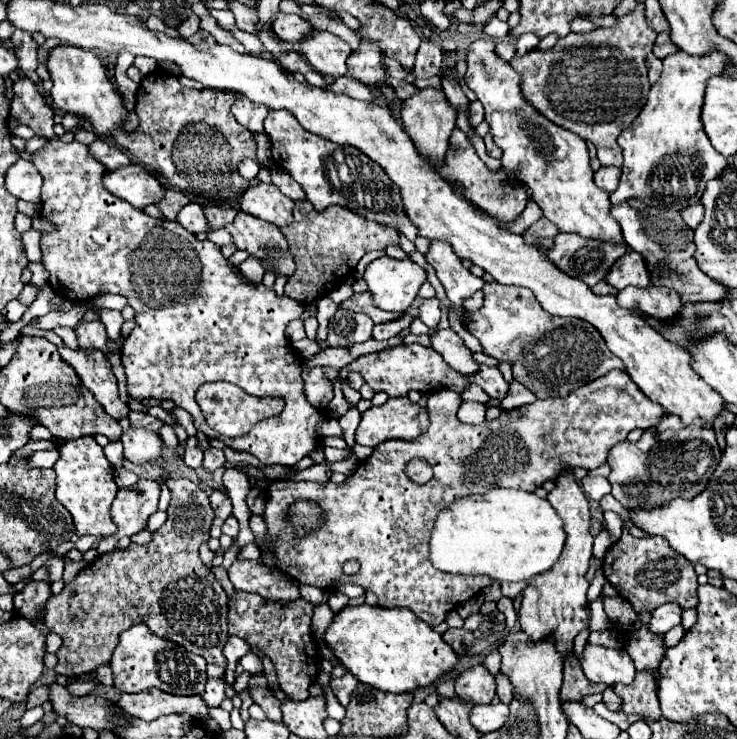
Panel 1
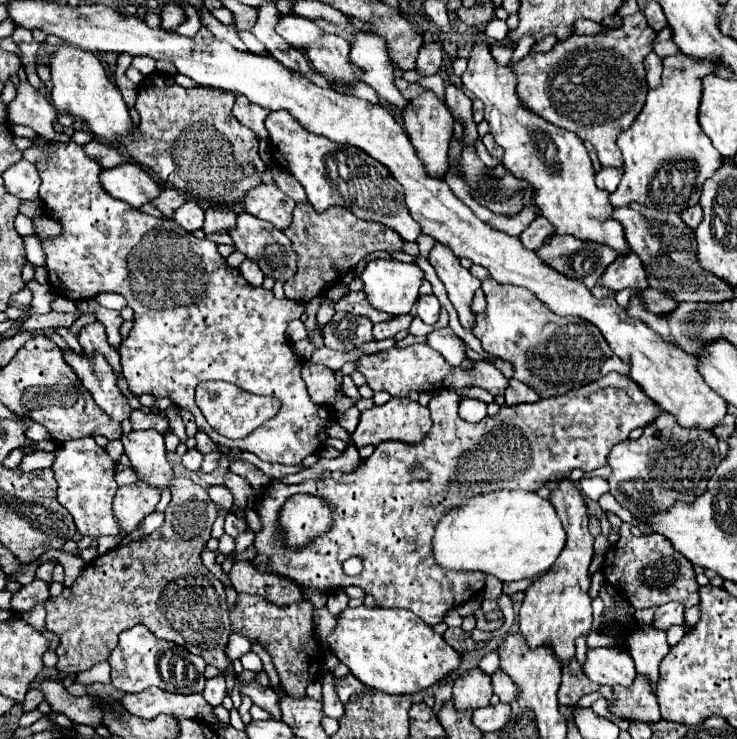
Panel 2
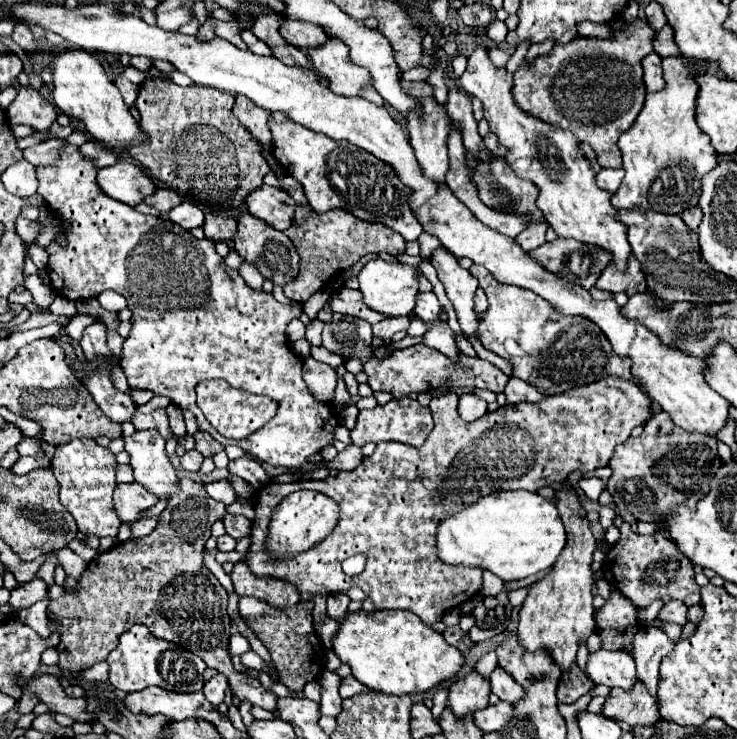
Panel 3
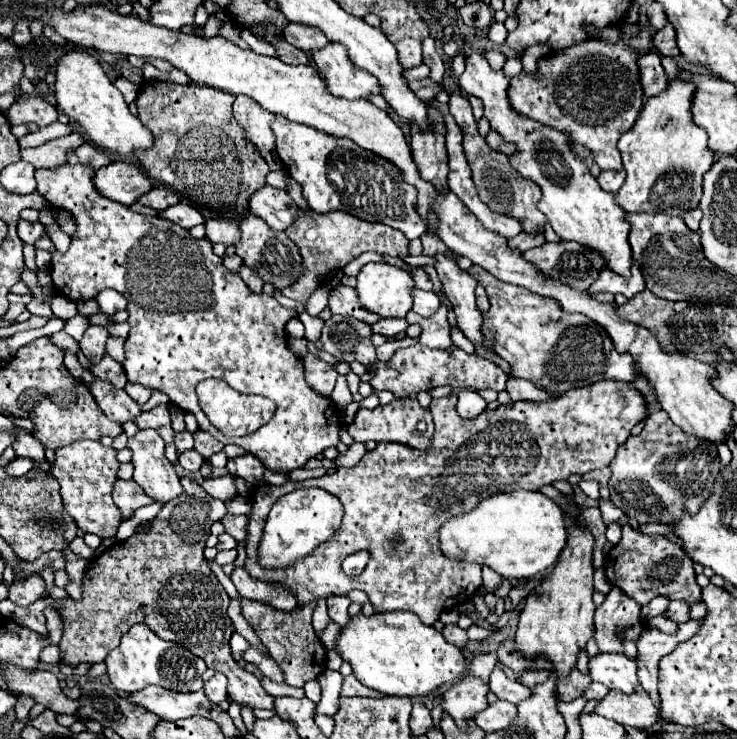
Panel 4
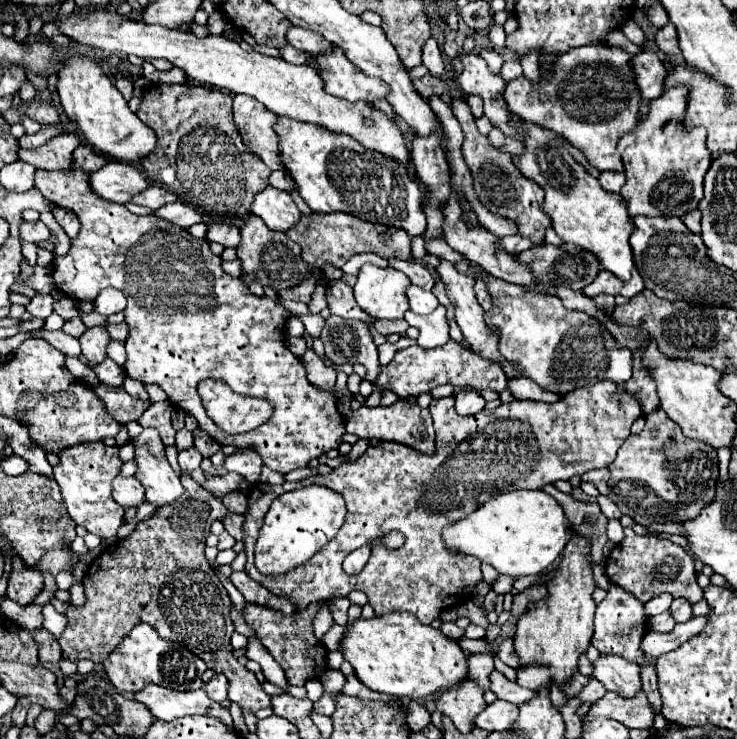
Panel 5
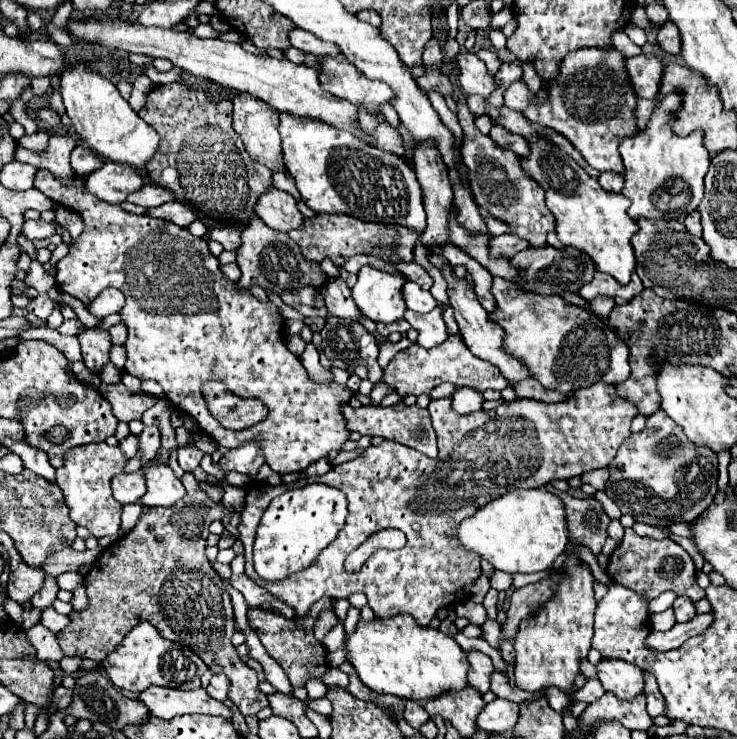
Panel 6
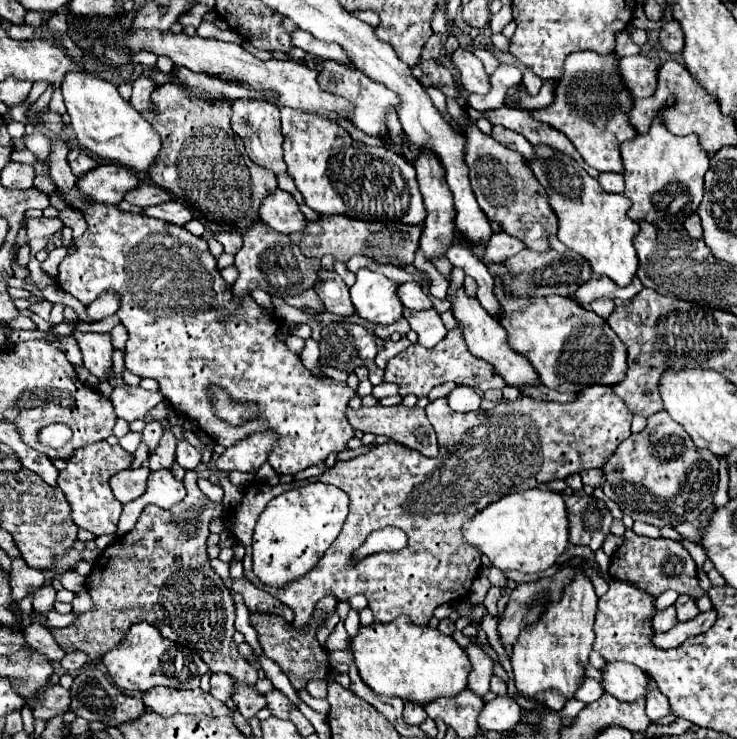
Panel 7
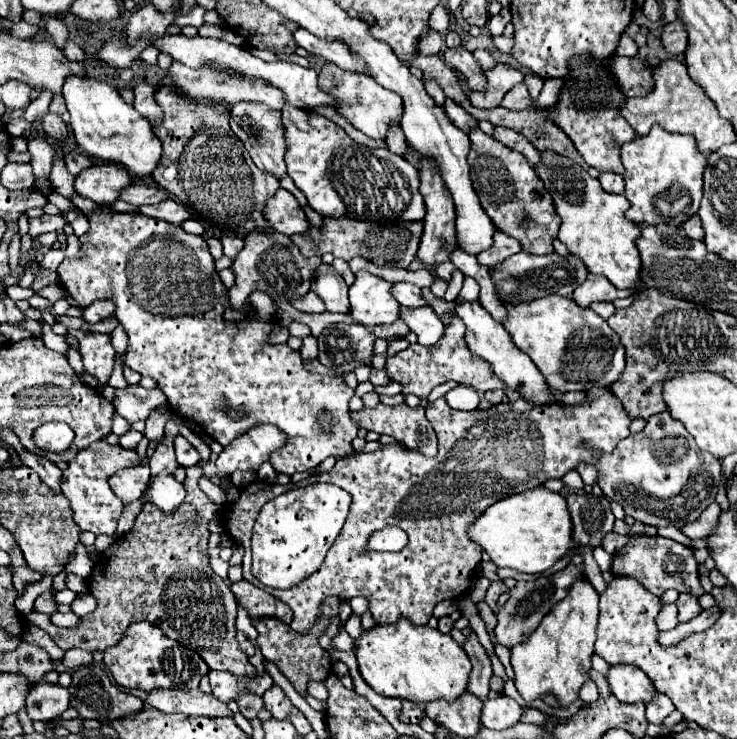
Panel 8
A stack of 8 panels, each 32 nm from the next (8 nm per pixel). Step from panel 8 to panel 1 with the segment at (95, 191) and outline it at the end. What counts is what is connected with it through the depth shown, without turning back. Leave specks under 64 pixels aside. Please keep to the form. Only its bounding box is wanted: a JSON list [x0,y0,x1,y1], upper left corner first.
[104,164,164,208]

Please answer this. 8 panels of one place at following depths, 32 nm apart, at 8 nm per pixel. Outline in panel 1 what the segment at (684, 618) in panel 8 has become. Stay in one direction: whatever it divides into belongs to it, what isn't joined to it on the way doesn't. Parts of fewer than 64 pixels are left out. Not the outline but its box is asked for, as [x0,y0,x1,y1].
[648,604,682,634]

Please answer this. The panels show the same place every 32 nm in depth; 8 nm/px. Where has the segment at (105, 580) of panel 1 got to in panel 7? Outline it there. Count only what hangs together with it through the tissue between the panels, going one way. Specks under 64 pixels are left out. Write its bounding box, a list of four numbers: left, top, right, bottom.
[50,470,266,720]

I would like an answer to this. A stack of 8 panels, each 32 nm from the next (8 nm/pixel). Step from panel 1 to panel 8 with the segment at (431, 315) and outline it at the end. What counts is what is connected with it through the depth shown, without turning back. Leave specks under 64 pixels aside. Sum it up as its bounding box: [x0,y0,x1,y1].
[390,282,426,308]

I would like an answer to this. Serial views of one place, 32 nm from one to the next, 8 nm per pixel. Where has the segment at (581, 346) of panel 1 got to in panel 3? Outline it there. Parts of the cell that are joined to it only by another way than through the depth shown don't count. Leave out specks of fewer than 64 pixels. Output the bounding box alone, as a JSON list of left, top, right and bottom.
[470,264,634,396]

